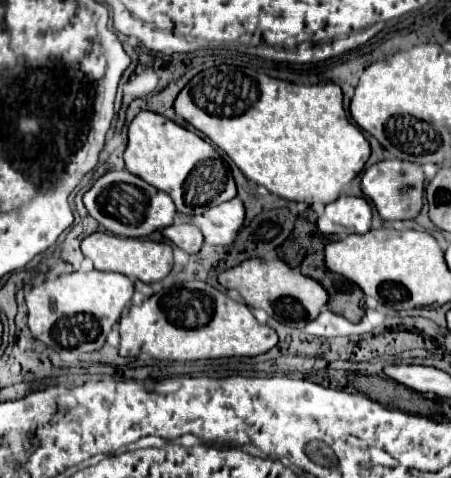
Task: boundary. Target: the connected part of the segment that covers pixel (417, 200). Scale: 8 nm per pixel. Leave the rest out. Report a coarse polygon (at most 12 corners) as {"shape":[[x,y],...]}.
{"shape":[[383,160],[361,190],[383,220],[411,220],[423,206],[423,170]]}

